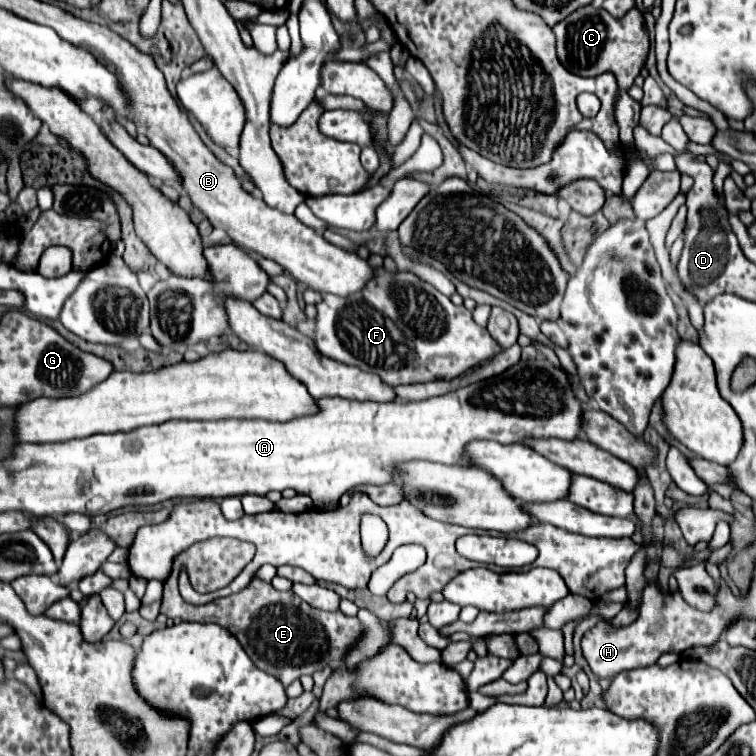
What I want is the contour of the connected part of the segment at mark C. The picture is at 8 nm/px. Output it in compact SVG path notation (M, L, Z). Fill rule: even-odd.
M588 4L558 22L554 26L554 34L558 44L558 58L566 70L578 76L598 76L604 72L614 72L622 90L628 90L634 84L634 78L640 74L650 50L650 34L644 14L638 8L632 8L622 18L614 18L604 8Z

